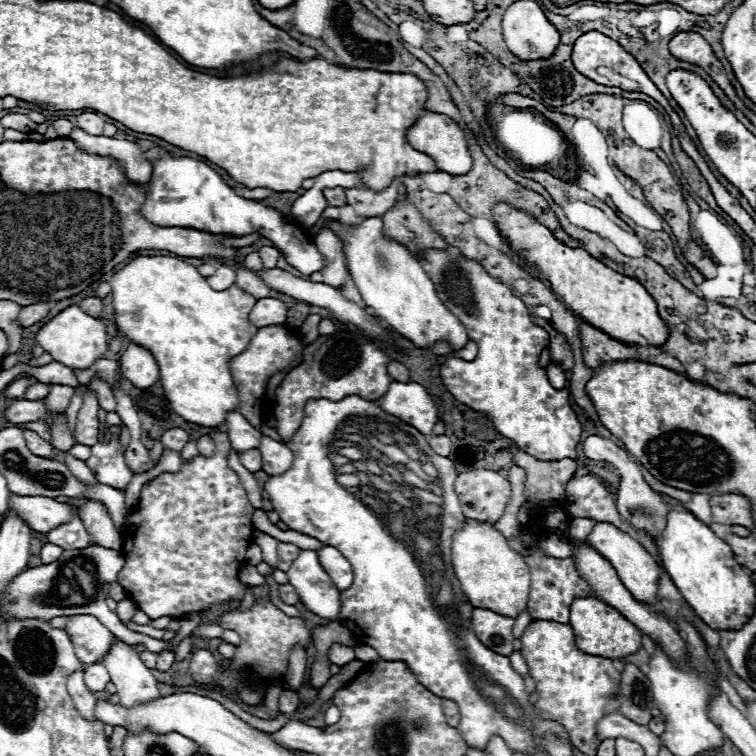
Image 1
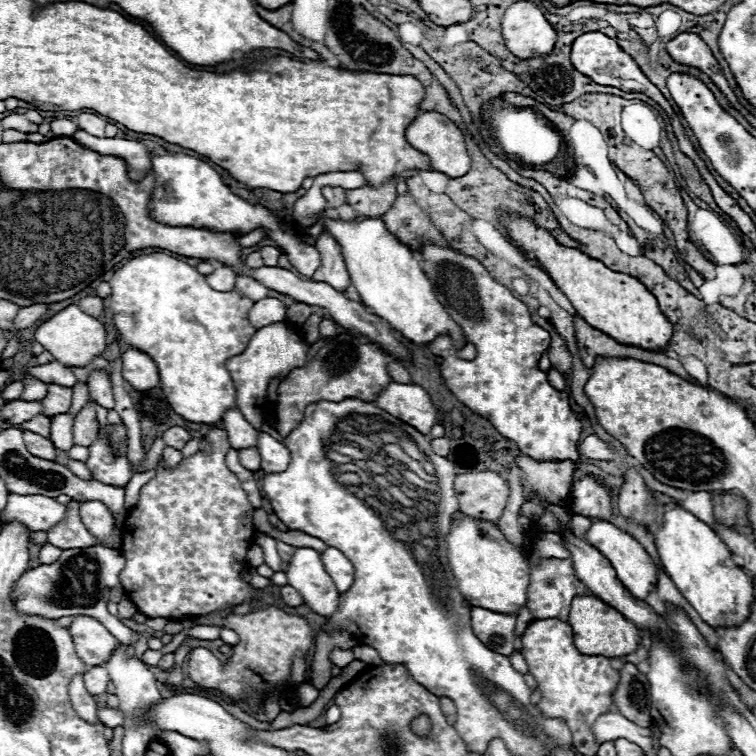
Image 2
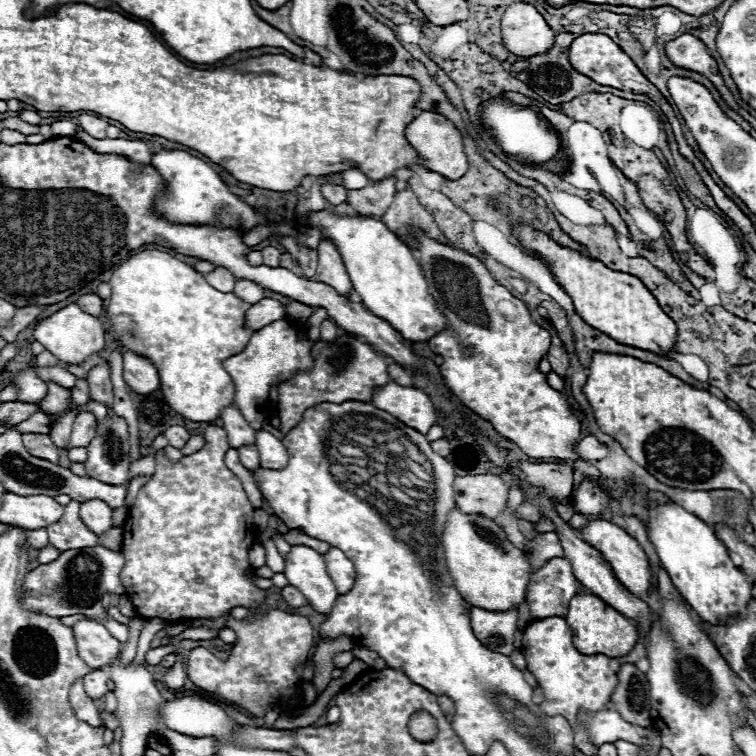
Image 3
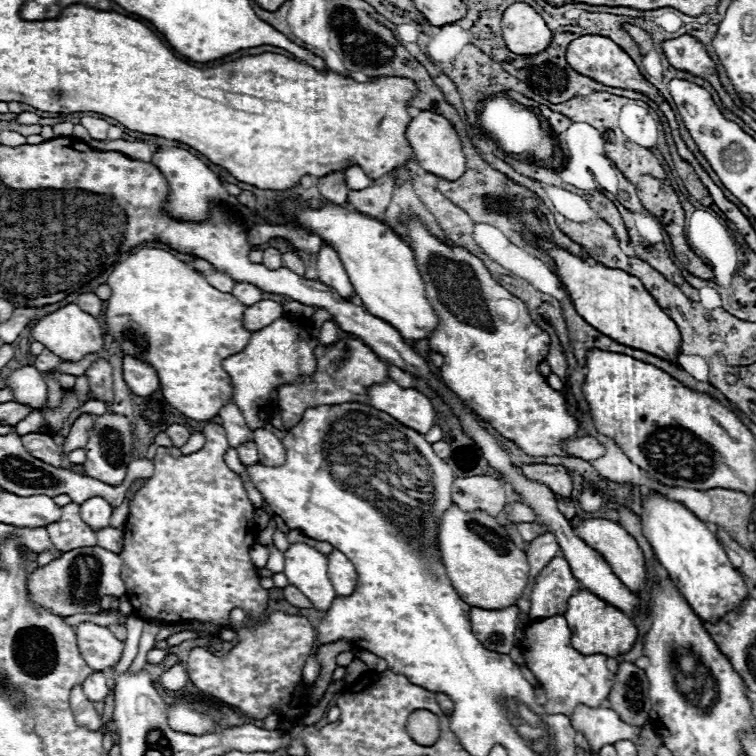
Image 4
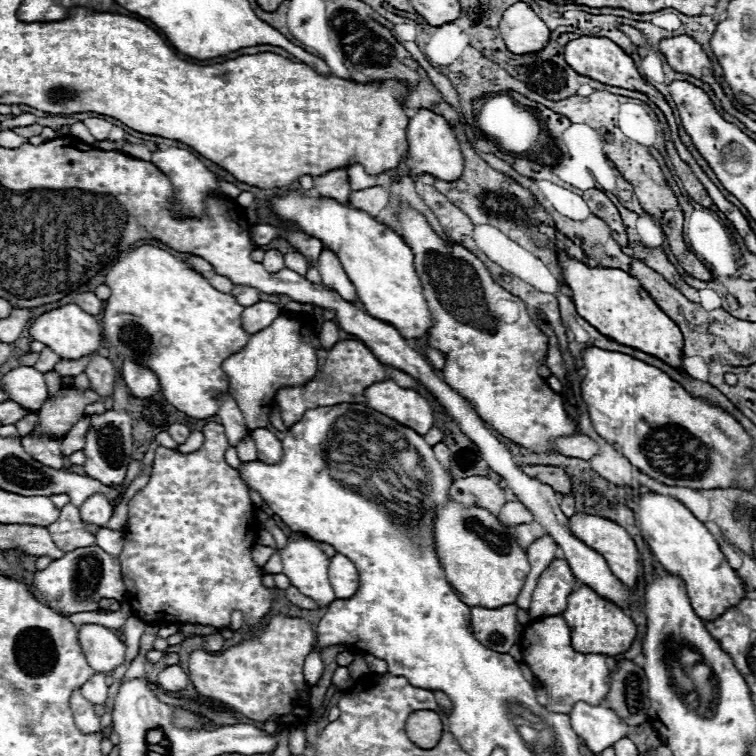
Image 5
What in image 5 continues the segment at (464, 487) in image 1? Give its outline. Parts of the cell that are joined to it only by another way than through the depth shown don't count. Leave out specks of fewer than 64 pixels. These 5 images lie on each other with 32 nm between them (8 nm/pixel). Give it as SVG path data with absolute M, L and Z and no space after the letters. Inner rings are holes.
M468 476L452 482L450 496L464 506L478 506L486 508L490 514L498 516L500 508L504 506L504 490L490 478L482 476Z

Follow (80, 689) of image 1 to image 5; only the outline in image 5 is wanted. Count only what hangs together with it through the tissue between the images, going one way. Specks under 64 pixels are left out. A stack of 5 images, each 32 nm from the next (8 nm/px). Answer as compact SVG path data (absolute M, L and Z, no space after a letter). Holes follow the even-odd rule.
M74 690L70 696L70 708L74 712L76 726L84 730L84 734L94 734L100 730L100 718L94 714L94 706L82 696L80 690Z

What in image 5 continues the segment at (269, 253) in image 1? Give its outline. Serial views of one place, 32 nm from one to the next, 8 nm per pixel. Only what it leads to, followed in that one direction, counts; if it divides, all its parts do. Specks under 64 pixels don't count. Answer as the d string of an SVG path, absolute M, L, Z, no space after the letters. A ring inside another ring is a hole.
M268 250L266 256L264 256L264 260L262 260L262 264L264 264L264 268L266 268L268 272L276 272L276 270L286 268L286 266L284 266L284 256L282 256L278 250Z

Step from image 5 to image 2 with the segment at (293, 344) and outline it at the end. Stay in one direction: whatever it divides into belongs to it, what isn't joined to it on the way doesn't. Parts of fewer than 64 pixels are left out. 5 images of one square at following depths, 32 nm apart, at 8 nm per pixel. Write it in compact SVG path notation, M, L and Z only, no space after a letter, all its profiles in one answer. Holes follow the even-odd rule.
M274 322L270 326L260 328L252 336L252 340L248 342L248 346L242 354L228 358L226 368L232 374L232 380L236 384L236 408L244 414L244 418L252 426L256 426L256 430L260 430L260 426L268 419L264 416L265 411L258 411L258 407L263 407L267 398L268 384L274 378L284 380L294 368L306 366L308 348L310 348L310 344L304 340L302 332L296 326L290 326L288 322Z

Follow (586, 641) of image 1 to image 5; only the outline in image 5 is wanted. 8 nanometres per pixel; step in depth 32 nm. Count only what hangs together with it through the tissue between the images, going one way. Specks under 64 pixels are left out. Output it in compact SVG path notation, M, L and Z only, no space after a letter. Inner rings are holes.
M580 586L576 592L568 596L566 610L560 614L570 630L572 630L572 648L582 654L606 654L616 656L630 648L634 636L636 636L636 624L624 610L610 600L596 594L590 586Z

